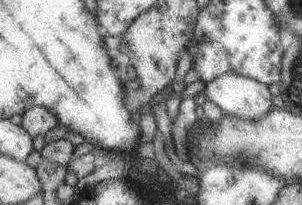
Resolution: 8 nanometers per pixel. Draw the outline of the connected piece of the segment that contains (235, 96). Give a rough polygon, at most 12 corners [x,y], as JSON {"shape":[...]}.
{"shape":[[238,73],[204,93],[223,113],[263,118],[275,107],[267,84]]}

